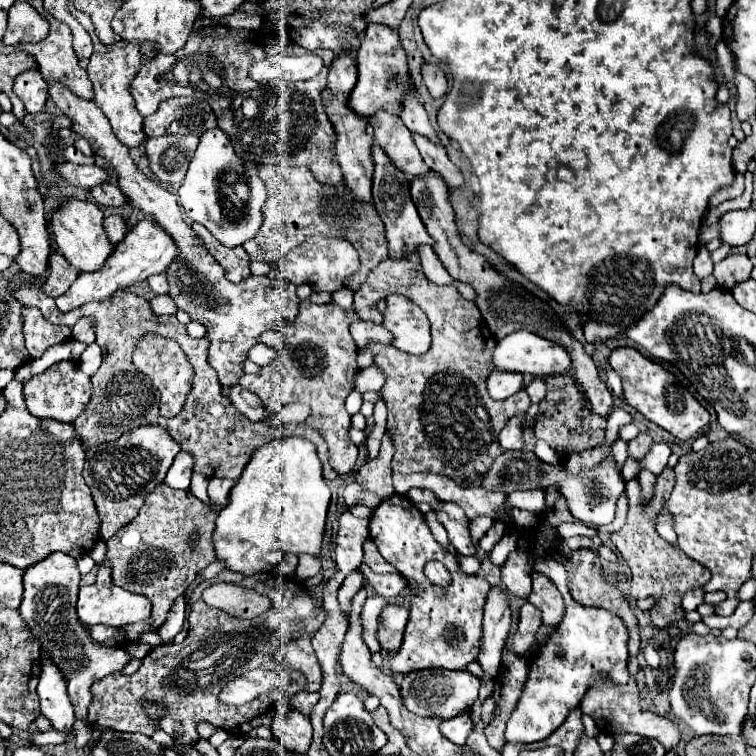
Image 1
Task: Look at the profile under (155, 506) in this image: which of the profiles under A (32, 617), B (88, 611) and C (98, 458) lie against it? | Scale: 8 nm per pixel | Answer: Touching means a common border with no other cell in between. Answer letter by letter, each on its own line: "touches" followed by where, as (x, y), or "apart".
A: touches (111, 646)
B: touches (131, 592)
C: touches (138, 510)

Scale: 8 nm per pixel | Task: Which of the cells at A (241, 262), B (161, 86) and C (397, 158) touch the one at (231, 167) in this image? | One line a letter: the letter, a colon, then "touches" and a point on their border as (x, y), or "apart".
A: touches (215, 237)
B: touches (234, 148)
C: apart

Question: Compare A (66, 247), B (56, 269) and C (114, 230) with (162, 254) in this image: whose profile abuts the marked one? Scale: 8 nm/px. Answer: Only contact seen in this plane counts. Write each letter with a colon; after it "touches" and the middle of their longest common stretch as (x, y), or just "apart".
A: touches (103, 265)
B: touches (70, 286)
C: touches (122, 238)

